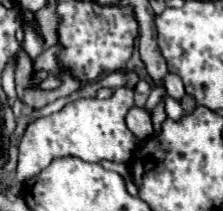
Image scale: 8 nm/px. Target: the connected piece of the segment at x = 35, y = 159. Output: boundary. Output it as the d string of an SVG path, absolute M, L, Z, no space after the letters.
M128 88L114 89L113 96L106 100L86 98L78 100L78 106L64 106L60 116L46 116L28 126L20 142L18 154L18 180L24 182L44 170L54 158L78 156L86 162L128 162L136 148L136 136L128 130L124 118L134 106L134 92Z

